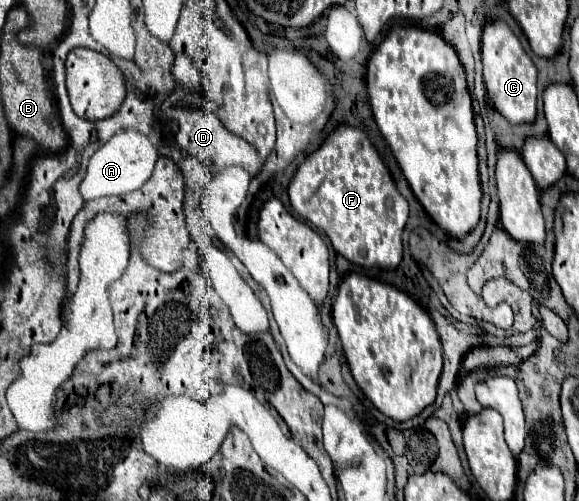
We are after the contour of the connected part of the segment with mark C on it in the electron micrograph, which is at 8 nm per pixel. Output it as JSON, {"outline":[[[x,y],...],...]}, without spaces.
{"outline":[[[497,20],[485,26],[483,40],[481,40],[481,54],[483,54],[483,78],[487,98],[491,100],[493,108],[507,118],[511,124],[525,124],[535,122],[537,114],[537,70],[531,58],[525,54],[519,38],[511,32],[511,28]]]}

